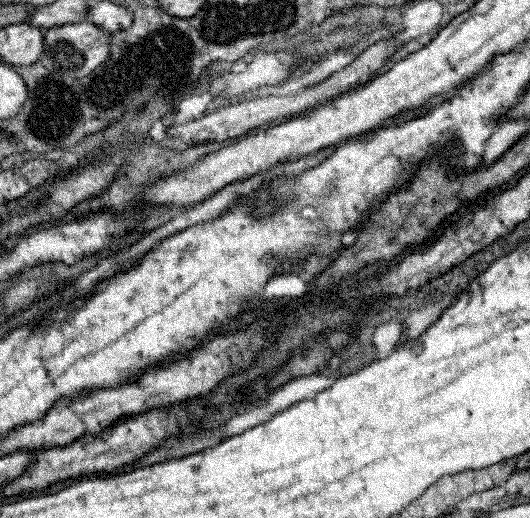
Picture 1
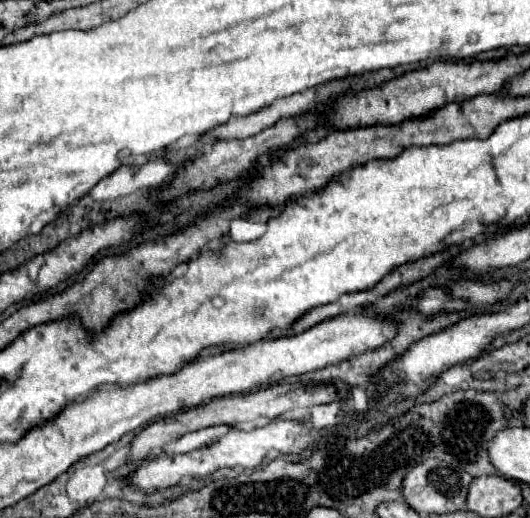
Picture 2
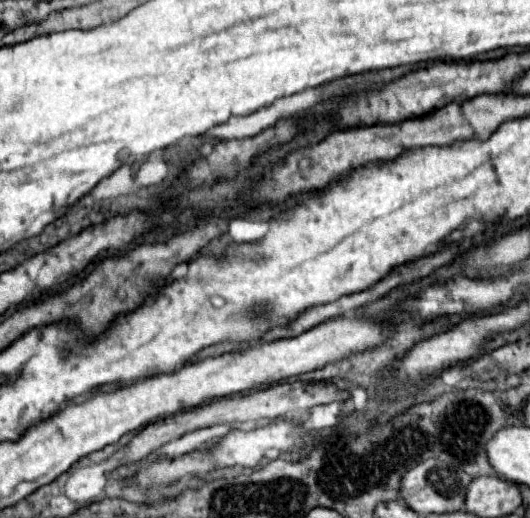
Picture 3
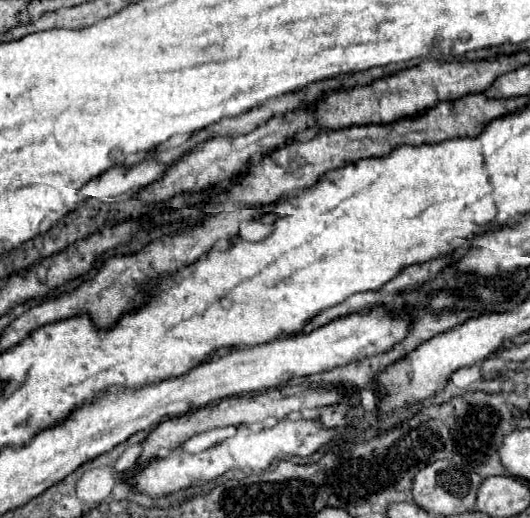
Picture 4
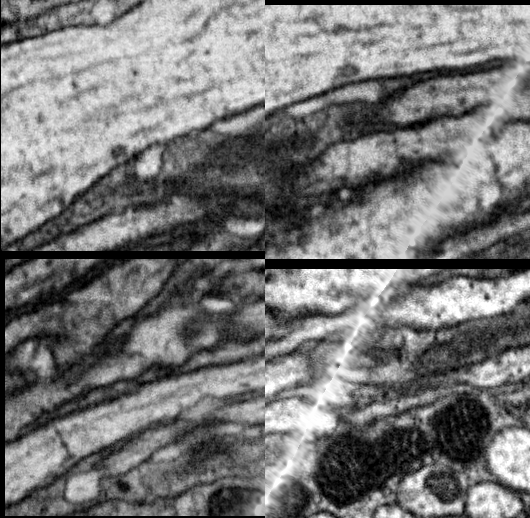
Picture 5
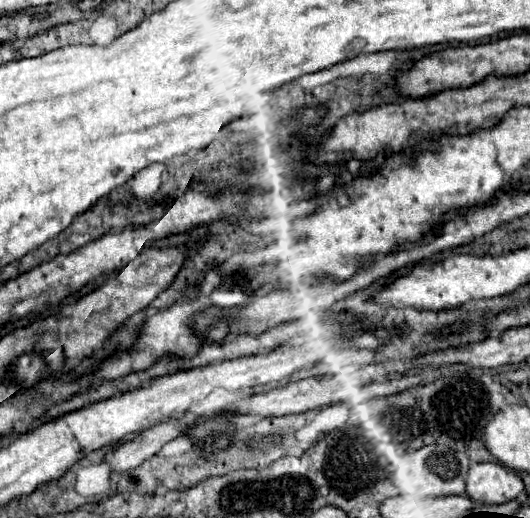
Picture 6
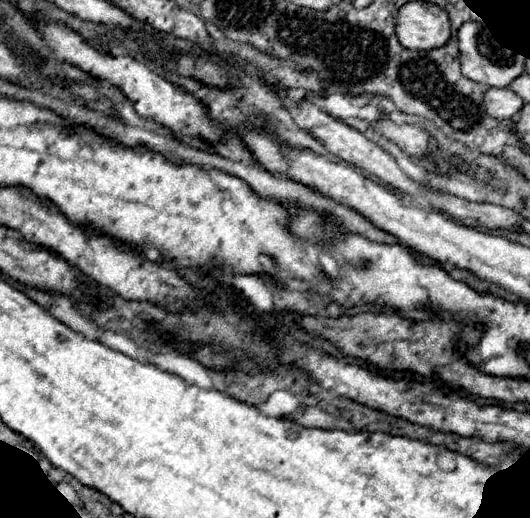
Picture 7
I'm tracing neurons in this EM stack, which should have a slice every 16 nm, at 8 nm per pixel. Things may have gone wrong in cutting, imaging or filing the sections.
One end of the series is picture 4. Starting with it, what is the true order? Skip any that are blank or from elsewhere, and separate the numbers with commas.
4, 2, 3, 1, 7, 5, 6

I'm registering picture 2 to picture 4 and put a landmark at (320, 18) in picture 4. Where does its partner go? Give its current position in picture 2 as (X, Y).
(328, 19)

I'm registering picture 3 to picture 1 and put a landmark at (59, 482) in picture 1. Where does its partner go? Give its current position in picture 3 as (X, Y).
(492, 58)

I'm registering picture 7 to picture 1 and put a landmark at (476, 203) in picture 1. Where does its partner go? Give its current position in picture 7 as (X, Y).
(442, 387)

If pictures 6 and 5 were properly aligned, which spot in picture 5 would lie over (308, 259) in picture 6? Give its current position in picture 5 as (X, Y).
(300, 290)

